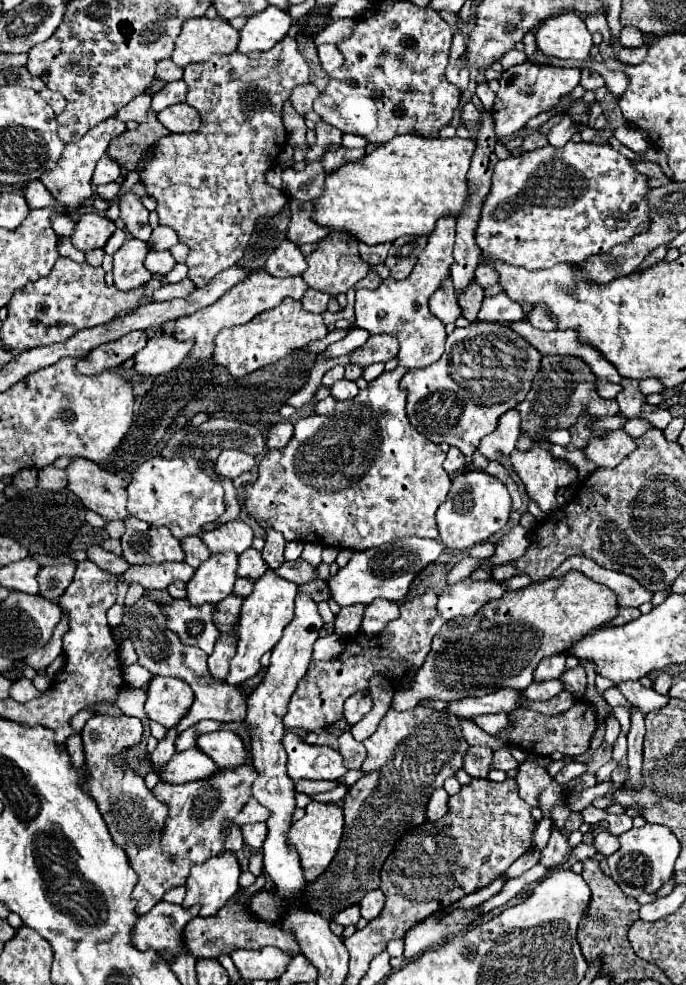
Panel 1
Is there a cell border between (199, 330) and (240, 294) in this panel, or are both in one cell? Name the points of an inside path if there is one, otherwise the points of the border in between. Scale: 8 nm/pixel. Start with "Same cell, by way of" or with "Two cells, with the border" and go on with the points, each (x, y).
Same cell, by way of (221, 314)

